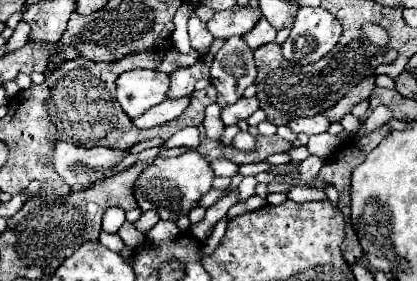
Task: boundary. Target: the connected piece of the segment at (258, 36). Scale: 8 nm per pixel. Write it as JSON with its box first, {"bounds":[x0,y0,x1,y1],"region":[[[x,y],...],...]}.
{"bounds":[242,18,276,50],"region":[[[260,18],[258,24],[256,24],[248,34],[244,34],[242,38],[244,38],[244,42],[246,42],[252,50],[256,50],[258,46],[272,42],[272,40],[276,38],[276,30],[272,28],[272,24],[268,24],[264,18]]]}

